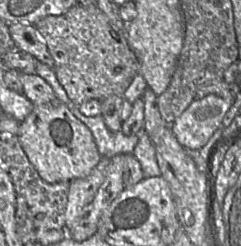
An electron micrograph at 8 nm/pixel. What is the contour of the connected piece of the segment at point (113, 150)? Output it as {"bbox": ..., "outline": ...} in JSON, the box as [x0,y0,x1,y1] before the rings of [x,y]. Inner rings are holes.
{"bbox":[71,106,139,158],"outline":[[[71,106],[71,111],[91,131],[97,150],[103,158],[133,153],[139,135],[127,136],[122,131],[113,132],[107,128],[101,115],[85,116],[76,106]]]}

